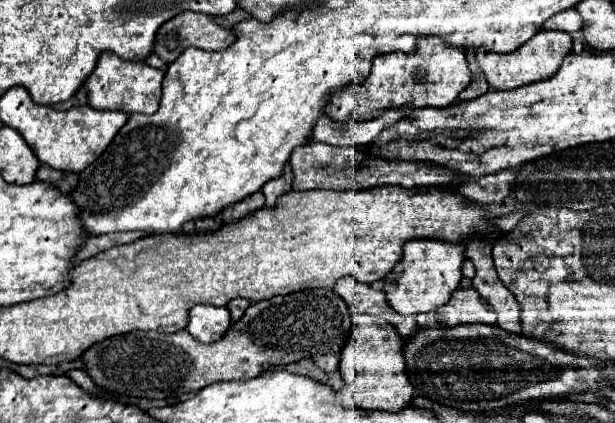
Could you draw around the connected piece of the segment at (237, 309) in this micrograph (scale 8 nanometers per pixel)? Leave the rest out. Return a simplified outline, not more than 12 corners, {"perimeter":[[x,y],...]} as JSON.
{"perimeter":[[233,299],[227,305],[233,323],[243,317],[251,305],[247,299]]}

